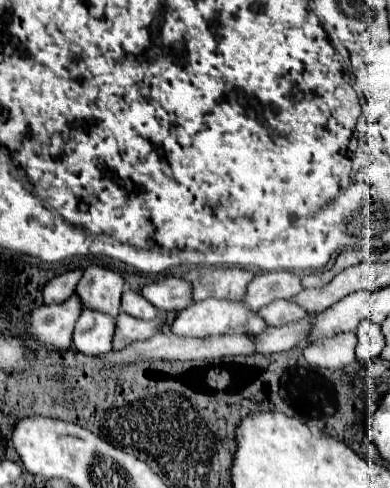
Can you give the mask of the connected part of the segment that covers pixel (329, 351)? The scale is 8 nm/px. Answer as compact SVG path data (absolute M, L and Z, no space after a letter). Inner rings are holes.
M339 333L335 337L323 337L319 341L311 341L303 351L303 357L315 365L325 369L341 369L355 359L355 333Z

